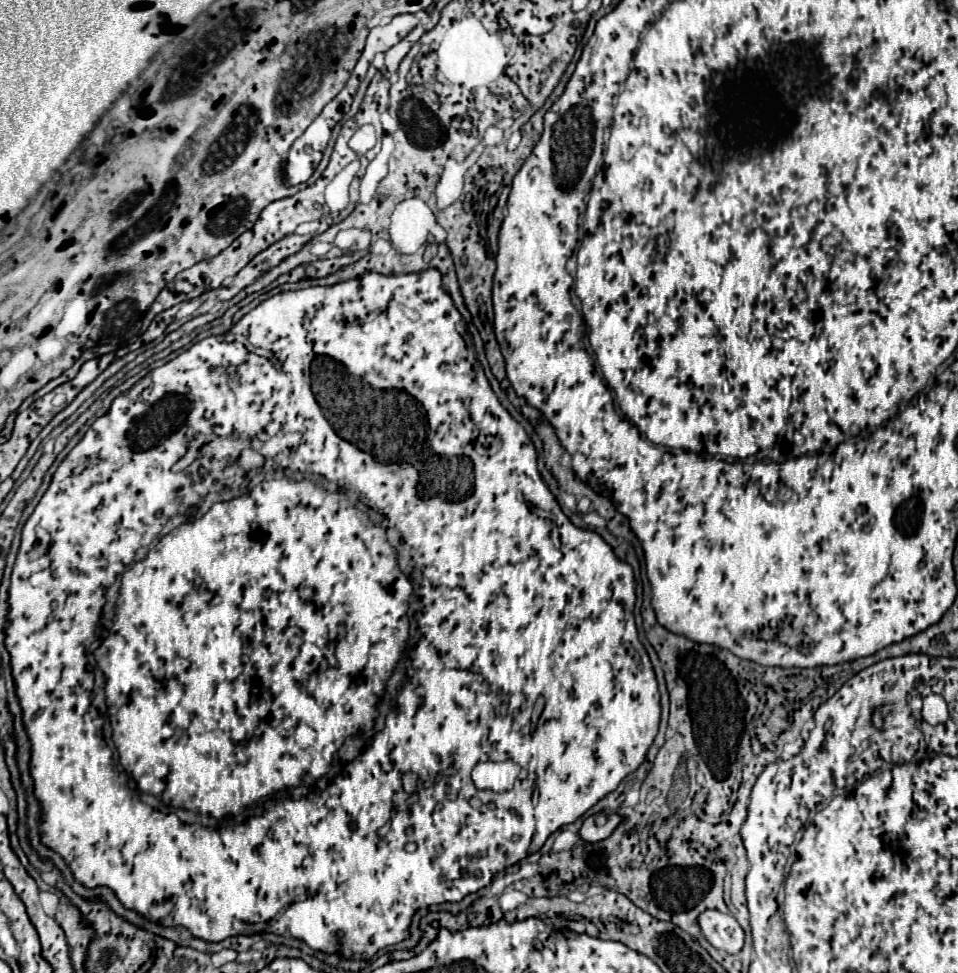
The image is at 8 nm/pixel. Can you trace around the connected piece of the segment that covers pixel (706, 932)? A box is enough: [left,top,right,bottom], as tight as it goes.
[699,910,745,954]

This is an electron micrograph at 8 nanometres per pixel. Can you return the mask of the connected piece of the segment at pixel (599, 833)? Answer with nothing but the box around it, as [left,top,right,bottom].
[579,812,621,844]

